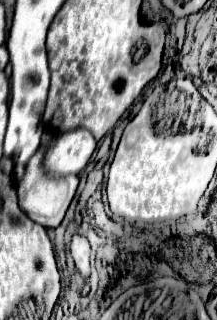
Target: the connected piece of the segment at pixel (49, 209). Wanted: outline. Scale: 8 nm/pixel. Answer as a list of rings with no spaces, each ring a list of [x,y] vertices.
[[[39,147],[39,151],[31,157],[31,161],[27,163],[27,173],[25,177],[17,183],[17,193],[19,193],[19,205],[21,209],[39,225],[43,227],[51,227],[55,229],[63,217],[65,217],[65,211],[77,191],[77,185],[79,185],[79,177],[77,175],[69,175],[69,177],[63,177],[63,179],[53,179],[49,177],[45,171],[43,171],[43,165],[41,165],[41,159],[43,159],[43,147]]]

